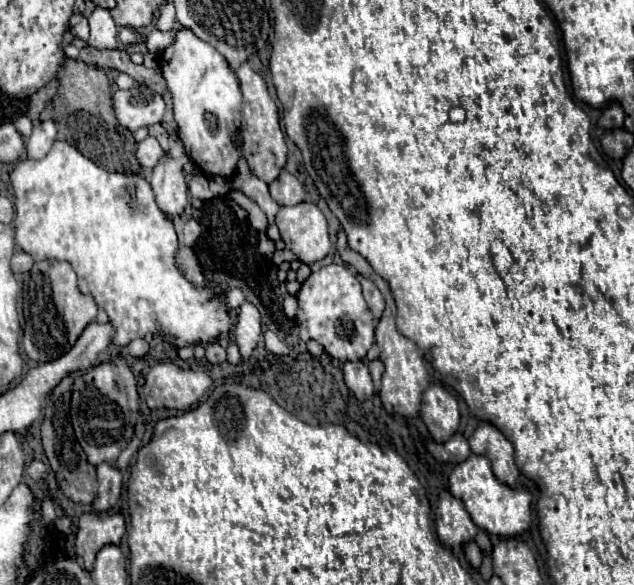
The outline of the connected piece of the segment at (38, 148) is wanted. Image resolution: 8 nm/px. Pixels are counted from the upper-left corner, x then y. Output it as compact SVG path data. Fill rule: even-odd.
M48 120L38 124L32 130L32 136L26 140L26 154L28 158L44 158L56 140L56 122Z

